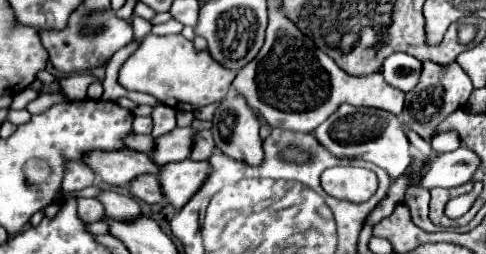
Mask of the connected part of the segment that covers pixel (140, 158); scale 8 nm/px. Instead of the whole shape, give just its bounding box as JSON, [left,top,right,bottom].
[84,149,158,185]

